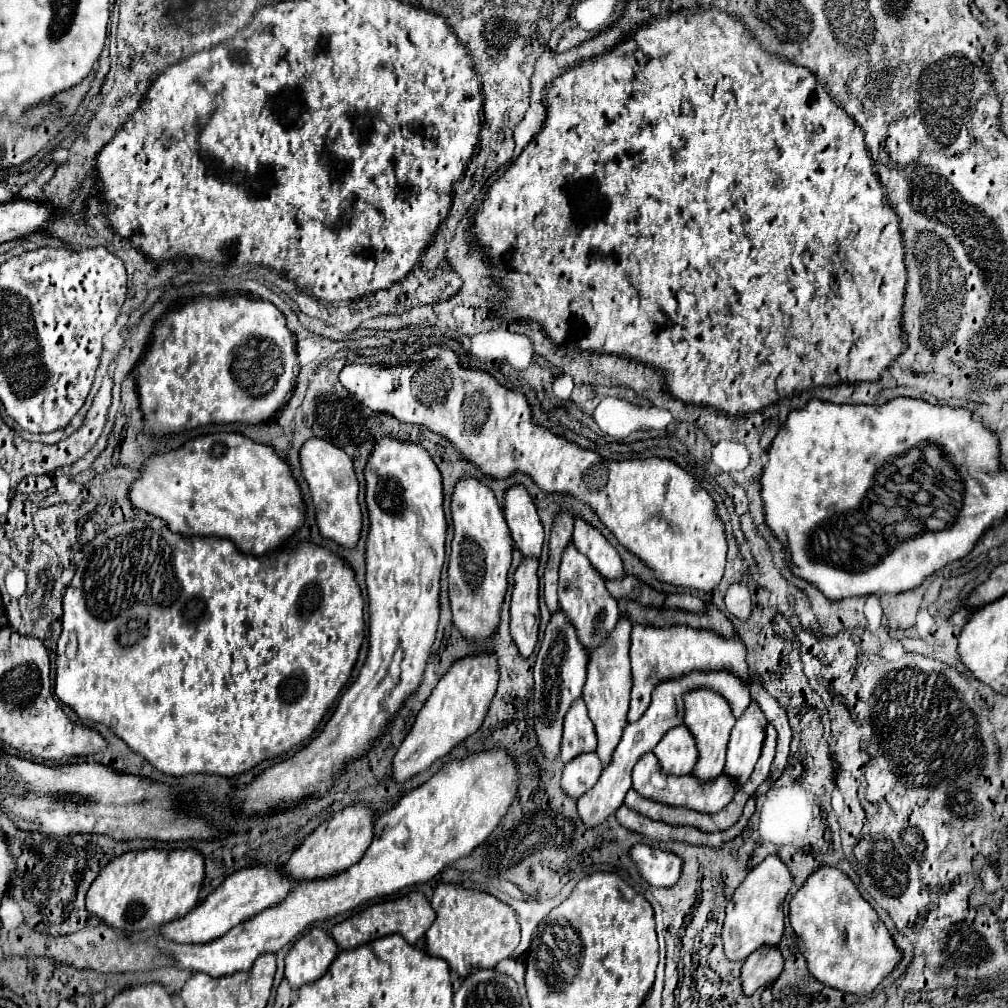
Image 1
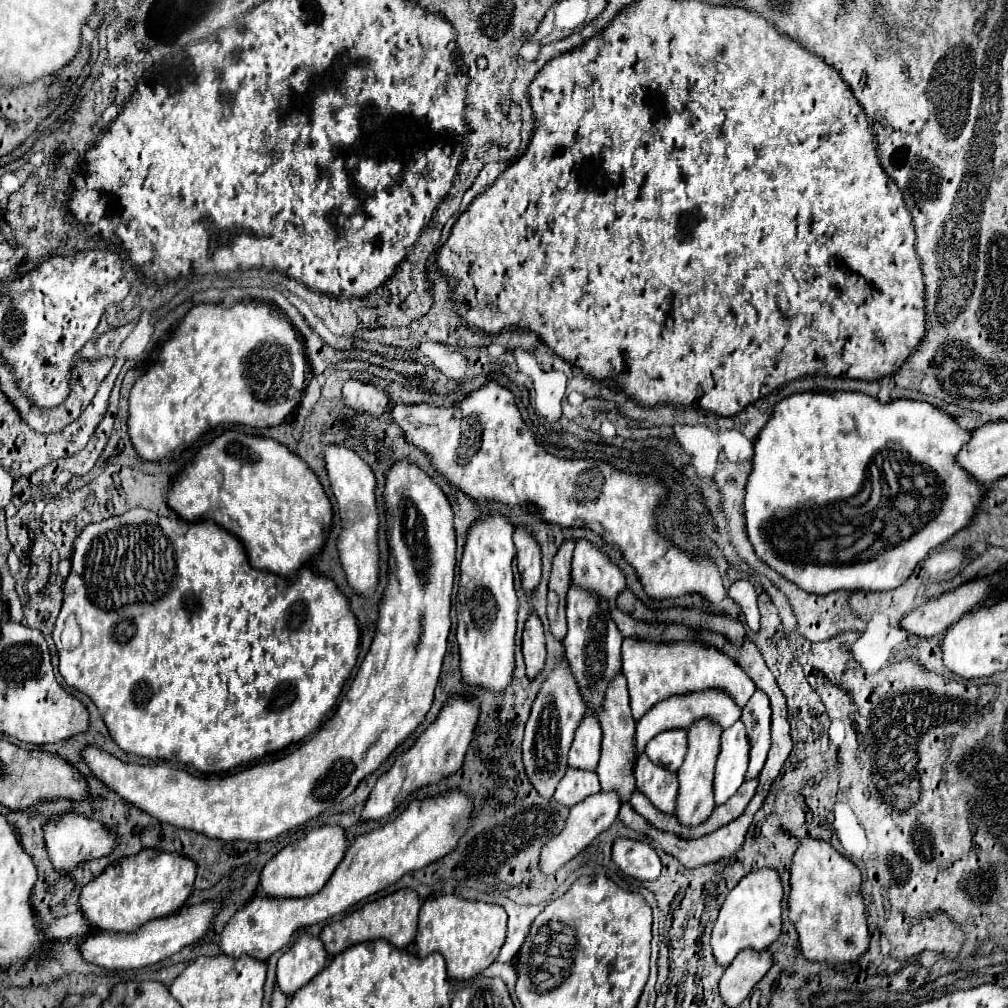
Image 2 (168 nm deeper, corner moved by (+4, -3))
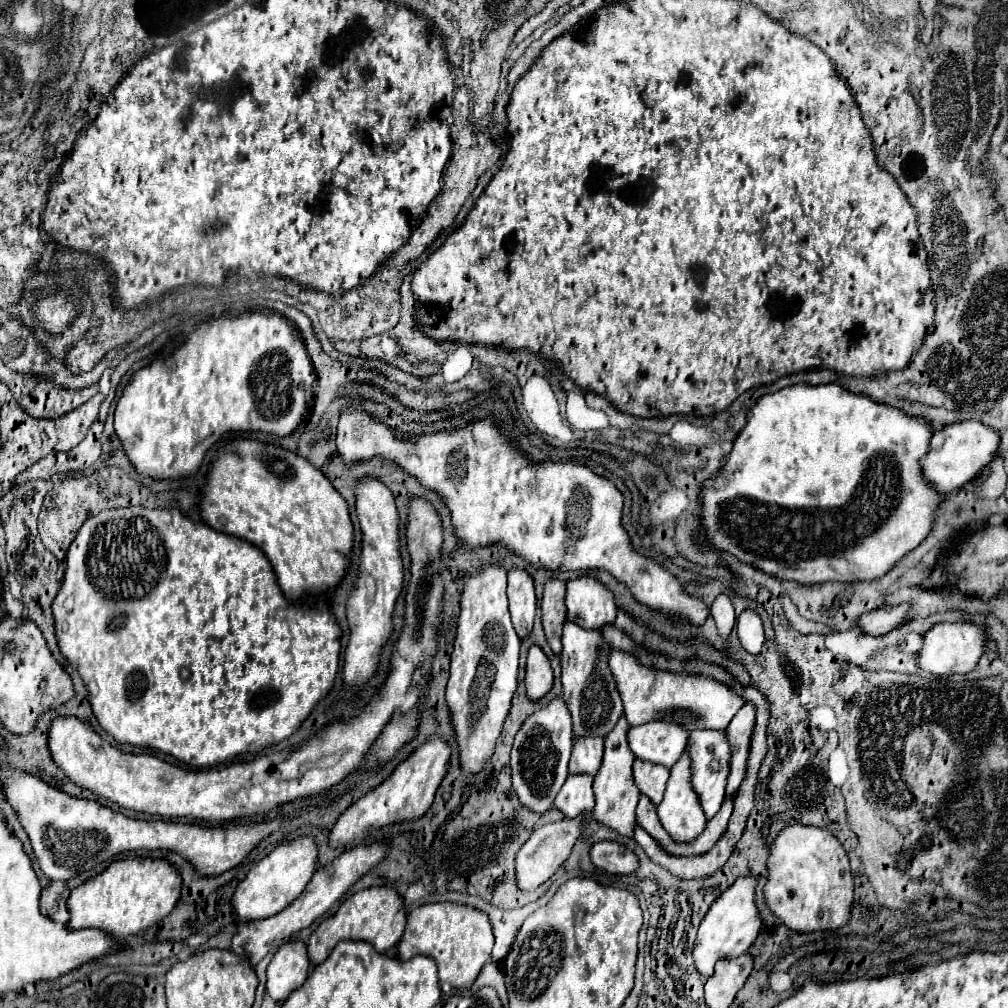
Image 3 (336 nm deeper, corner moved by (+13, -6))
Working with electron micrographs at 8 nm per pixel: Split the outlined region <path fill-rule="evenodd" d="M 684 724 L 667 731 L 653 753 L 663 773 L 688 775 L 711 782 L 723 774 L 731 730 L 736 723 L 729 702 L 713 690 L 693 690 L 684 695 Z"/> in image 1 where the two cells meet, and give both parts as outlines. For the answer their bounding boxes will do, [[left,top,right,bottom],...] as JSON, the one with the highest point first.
[[684,690,736,782],[653,724,699,775]]

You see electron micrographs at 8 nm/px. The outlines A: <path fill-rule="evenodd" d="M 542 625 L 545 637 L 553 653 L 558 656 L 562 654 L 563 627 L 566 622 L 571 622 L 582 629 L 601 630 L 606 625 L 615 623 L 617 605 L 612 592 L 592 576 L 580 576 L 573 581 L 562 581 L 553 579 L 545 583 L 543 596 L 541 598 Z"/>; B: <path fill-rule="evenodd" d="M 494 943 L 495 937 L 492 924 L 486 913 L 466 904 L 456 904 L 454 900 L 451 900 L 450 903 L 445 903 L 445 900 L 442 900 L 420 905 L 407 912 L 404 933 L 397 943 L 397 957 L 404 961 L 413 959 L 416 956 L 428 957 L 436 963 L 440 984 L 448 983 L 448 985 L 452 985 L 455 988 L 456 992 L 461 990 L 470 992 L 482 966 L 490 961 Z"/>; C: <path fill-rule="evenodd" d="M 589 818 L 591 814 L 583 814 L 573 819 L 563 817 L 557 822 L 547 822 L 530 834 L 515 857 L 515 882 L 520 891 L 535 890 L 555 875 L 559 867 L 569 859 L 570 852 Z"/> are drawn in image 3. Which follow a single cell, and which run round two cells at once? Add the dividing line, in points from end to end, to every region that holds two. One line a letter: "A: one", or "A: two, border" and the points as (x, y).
A: two, border (567, 582), (564, 594), (567, 621)
B: one
C: one

